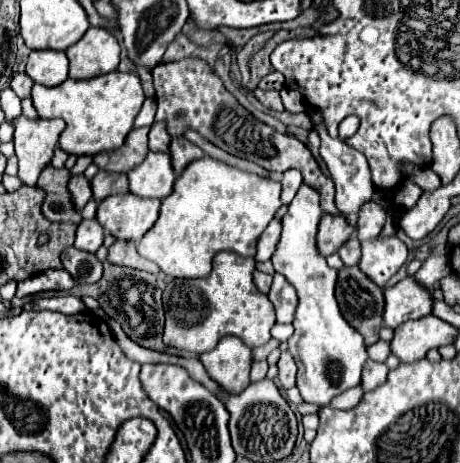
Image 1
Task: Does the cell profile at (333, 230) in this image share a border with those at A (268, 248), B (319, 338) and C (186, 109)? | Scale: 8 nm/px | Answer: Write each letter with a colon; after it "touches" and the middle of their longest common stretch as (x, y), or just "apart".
A: apart
B: touches (315, 238)
C: touches (331, 213)

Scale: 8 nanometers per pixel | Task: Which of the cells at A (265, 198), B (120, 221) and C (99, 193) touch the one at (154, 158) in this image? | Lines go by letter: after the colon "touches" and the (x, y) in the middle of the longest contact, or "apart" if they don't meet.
A: touches (172, 189)
B: touches (144, 197)
C: touches (128, 181)

